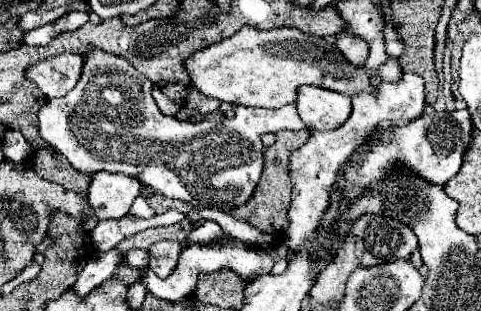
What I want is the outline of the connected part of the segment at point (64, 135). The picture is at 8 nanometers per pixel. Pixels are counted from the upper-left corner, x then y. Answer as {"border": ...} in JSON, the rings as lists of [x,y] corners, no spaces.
{"border":[[[92,47],[84,55],[78,85],[58,101],[49,99],[38,112],[38,133],[42,141],[58,149],[74,169],[90,175],[98,171],[124,173],[140,181],[140,195],[130,215],[114,221],[100,221],[92,229],[90,237],[100,251],[108,251],[116,247],[118,241],[148,227],[174,225],[184,219],[184,215],[174,209],[152,215],[154,211],[146,203],[148,189],[164,197],[188,201],[194,209],[210,207],[232,211],[244,205],[252,197],[264,169],[264,147],[260,137],[270,131],[308,129],[300,121],[294,103],[270,111],[236,107],[234,117],[224,117],[222,121],[178,121],[158,109],[152,87],[154,83],[138,73],[124,57]]]}

